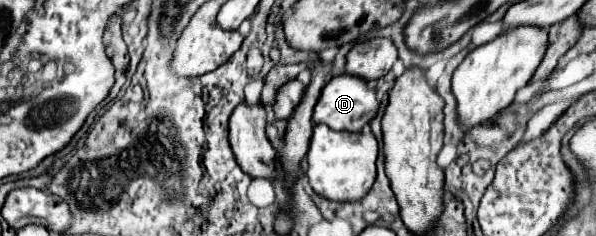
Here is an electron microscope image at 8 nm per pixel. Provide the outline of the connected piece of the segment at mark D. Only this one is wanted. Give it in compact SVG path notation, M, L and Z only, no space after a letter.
M339 75L339 77L331 77L329 83L323 87L321 97L313 109L313 123L323 123L335 131L349 131L349 133L357 133L361 131L361 127L365 123L369 123L379 109L379 101L375 95L375 89L369 89L367 81L363 81L361 77L353 77L353 75Z

